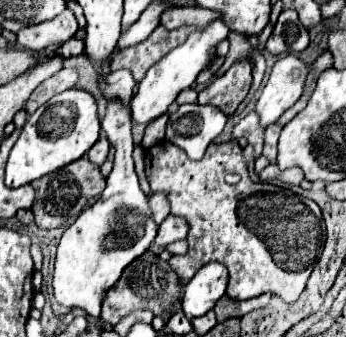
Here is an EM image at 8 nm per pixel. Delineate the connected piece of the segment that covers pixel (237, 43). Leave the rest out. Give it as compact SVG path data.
M230 32L228 34L228 42L230 42L230 50L228 50L228 54L226 54L226 58L224 58L224 64L216 70L216 74L214 76L222 76L240 56L248 56L250 54L250 42L246 40L246 38L242 38L242 34L234 34L234 32Z

